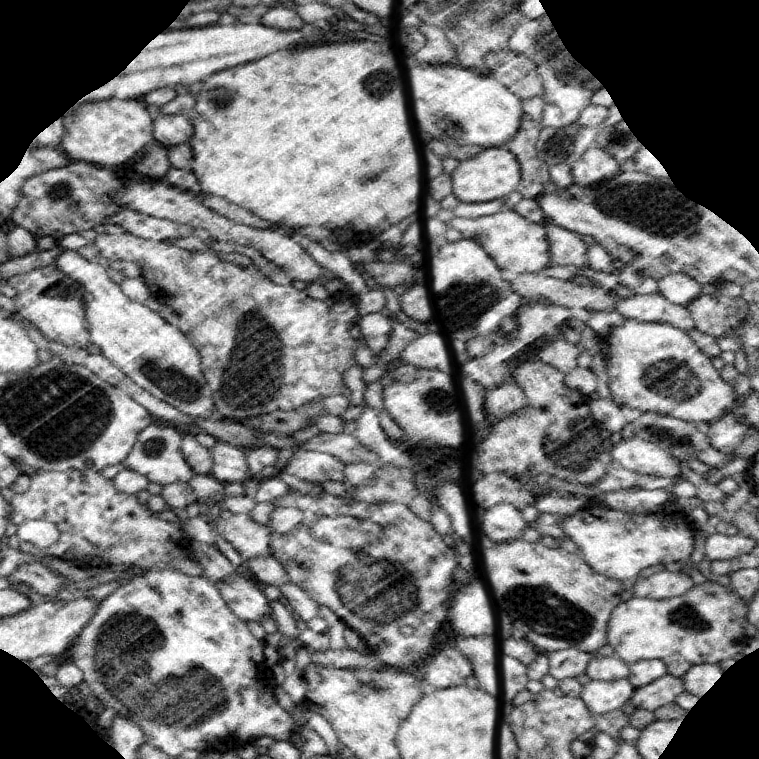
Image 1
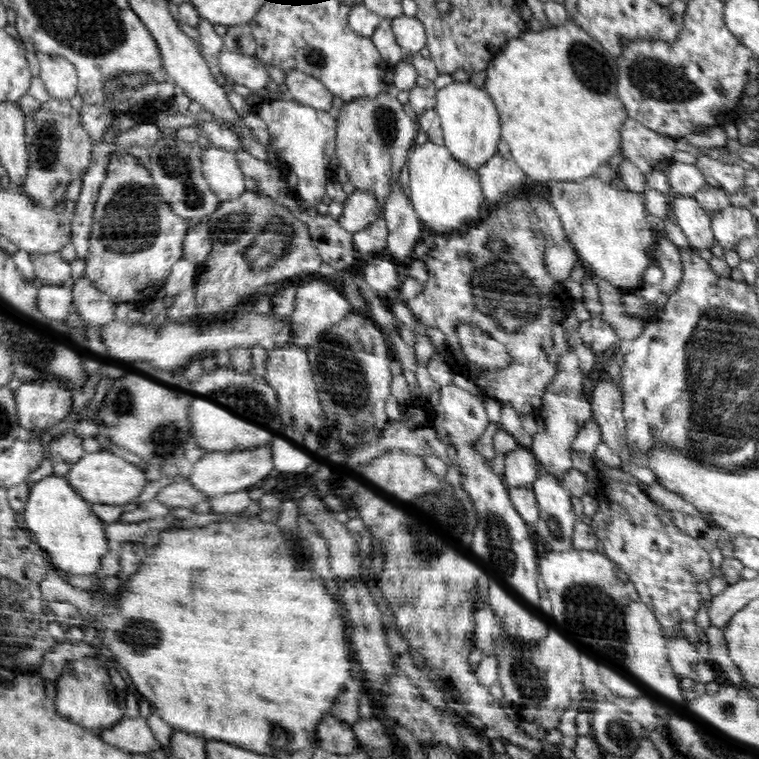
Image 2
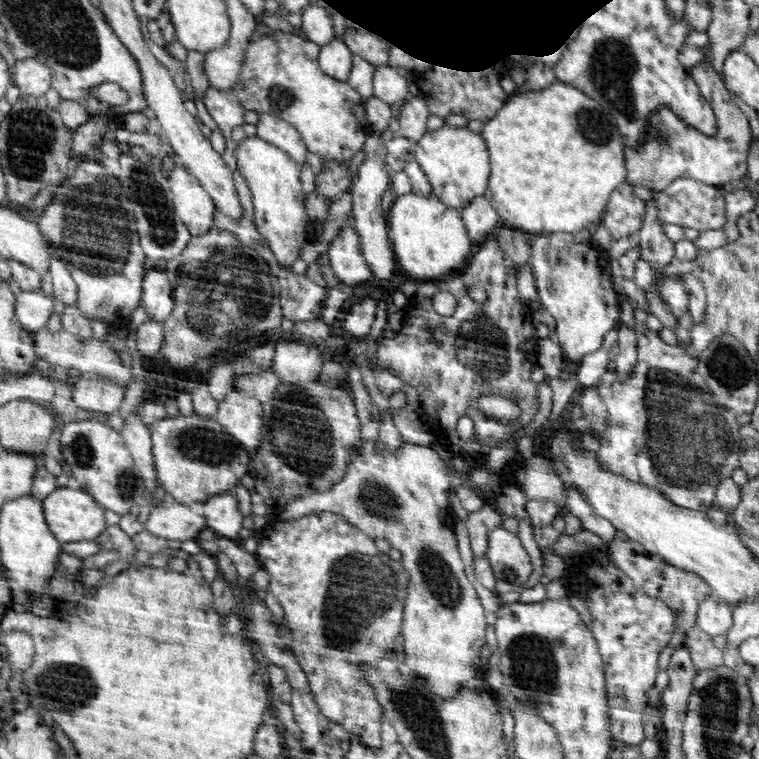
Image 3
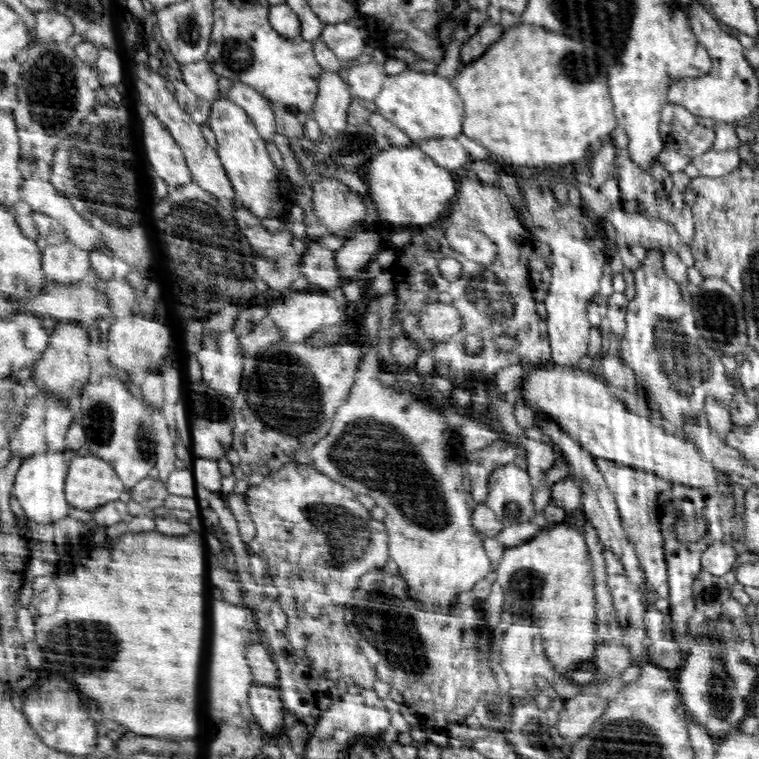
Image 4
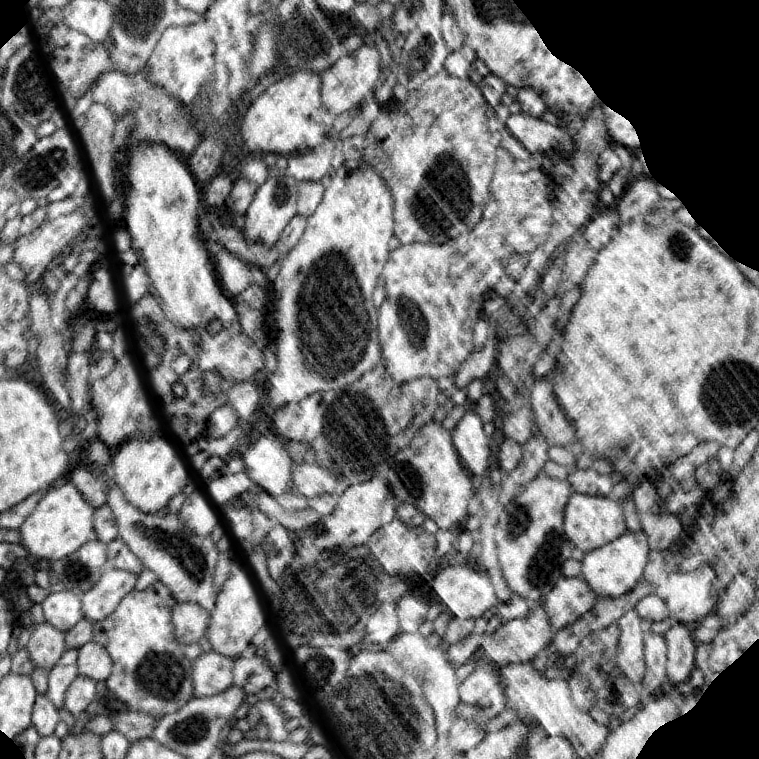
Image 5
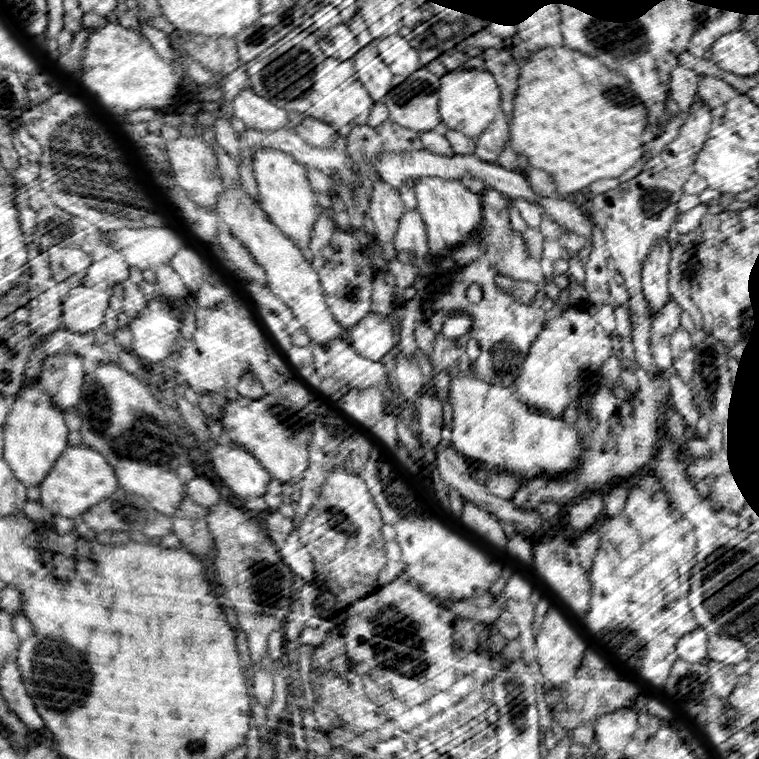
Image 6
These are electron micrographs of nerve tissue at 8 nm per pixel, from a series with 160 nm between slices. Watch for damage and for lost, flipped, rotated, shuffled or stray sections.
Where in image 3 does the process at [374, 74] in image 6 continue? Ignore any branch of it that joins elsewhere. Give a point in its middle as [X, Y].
[373, 181]

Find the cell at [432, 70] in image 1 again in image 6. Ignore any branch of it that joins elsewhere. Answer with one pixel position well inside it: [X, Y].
[33, 439]

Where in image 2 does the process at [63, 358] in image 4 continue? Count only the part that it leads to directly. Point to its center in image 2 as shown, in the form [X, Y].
[42, 406]

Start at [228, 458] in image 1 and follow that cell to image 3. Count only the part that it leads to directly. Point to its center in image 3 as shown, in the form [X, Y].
[480, 523]

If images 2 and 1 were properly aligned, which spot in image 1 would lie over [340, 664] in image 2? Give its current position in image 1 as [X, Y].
[230, 186]

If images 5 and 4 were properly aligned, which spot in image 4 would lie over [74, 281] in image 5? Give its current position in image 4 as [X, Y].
[608, 260]

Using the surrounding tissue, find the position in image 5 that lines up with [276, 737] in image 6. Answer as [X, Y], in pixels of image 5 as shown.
[610, 215]

